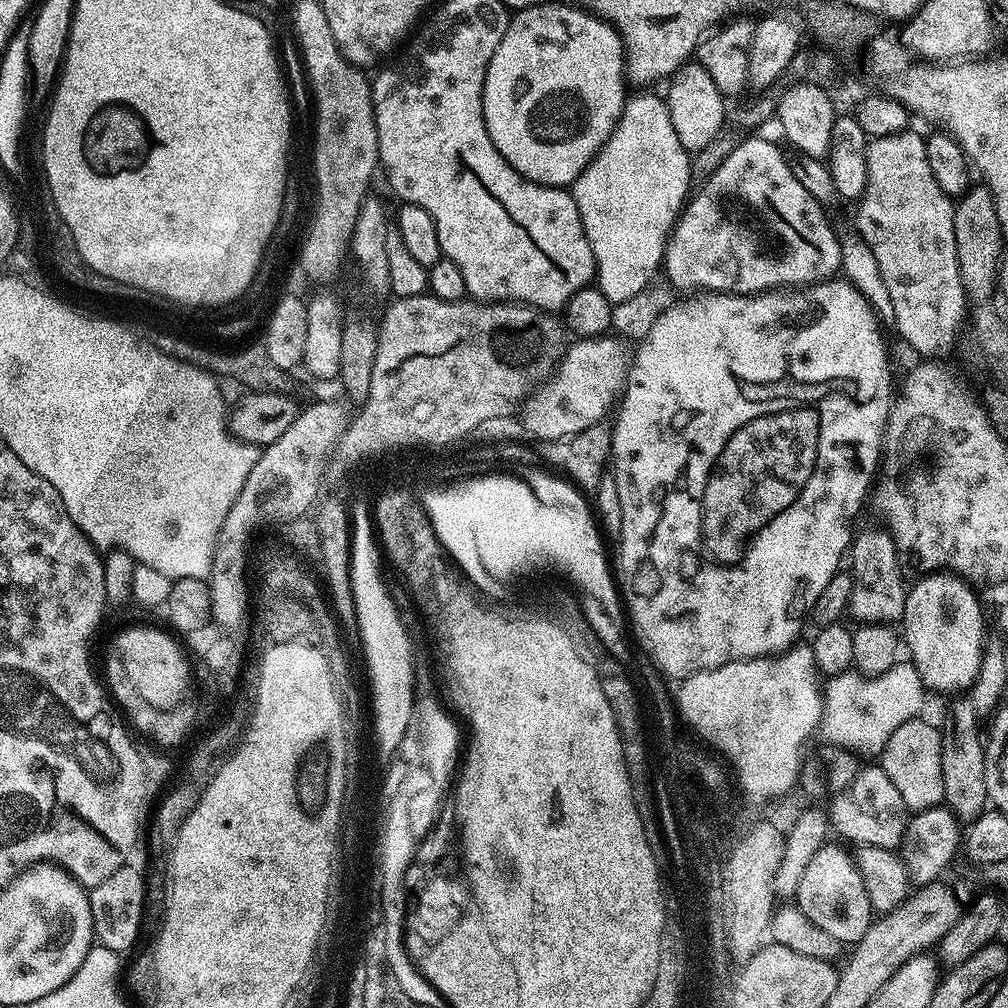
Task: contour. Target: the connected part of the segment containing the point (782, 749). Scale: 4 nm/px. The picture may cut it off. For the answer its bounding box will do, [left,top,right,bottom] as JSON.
[674,642,822,795]

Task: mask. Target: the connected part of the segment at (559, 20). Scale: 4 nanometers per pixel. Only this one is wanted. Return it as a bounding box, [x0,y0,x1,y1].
[482,2,626,189]

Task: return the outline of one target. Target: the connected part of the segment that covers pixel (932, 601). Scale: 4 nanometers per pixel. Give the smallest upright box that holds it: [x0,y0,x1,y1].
[902,570,986,694]

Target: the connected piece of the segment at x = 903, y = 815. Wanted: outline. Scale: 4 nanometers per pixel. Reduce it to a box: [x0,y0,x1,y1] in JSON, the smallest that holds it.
[826,766,910,849]

